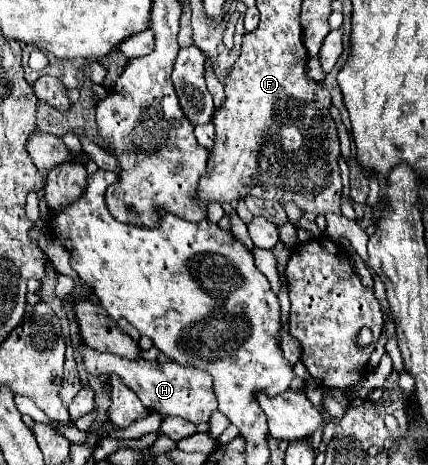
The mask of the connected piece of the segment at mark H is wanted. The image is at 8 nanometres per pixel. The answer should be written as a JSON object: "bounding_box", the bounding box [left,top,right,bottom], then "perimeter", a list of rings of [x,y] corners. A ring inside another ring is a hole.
{"bounding_box":[80,345,216,423],"perimeter":[[[82,345],[80,347],[82,357],[84,357],[84,367],[86,371],[90,371],[92,375],[120,375],[124,379],[124,383],[140,397],[140,401],[144,401],[144,407],[148,407],[150,411],[162,413],[162,415],[176,415],[176,417],[184,417],[192,423],[208,423],[210,415],[216,411],[216,395],[214,395],[214,387],[212,387],[212,375],[204,373],[202,369],[192,369],[192,367],[182,367],[176,365],[174,361],[168,363],[158,363],[158,361],[146,361],[146,359],[124,359],[112,353],[100,353],[92,347]]]}

